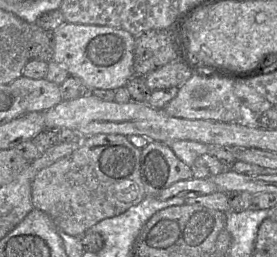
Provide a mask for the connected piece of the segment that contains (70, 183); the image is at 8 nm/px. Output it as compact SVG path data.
M95 134L91 136L84 136L81 145L74 152L56 161L54 164L42 169L34 178L32 182L32 203L35 209L39 209L49 215L54 222L58 231L62 231L66 234L80 237L92 226L97 224L103 219L114 217L119 215L130 207L139 204L147 196L144 185L140 175L140 156L141 149L135 147L128 139L127 136L121 134Z

